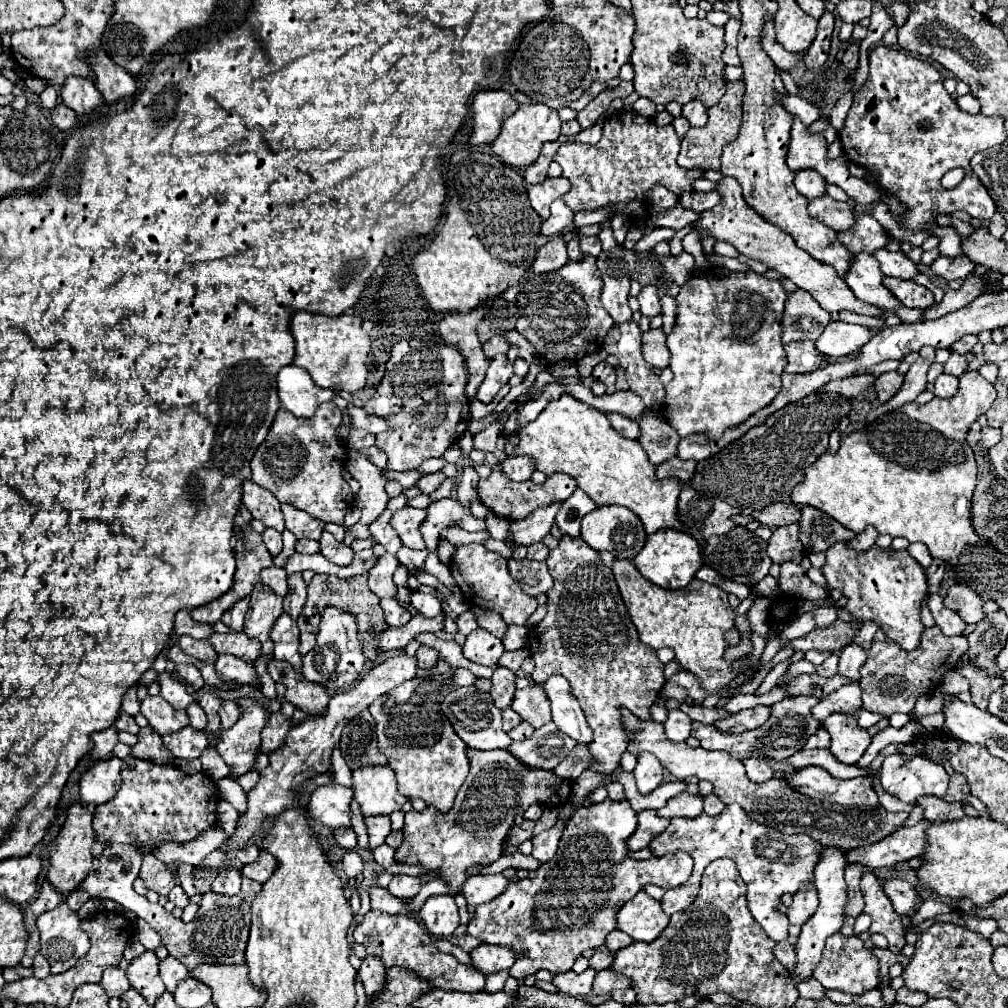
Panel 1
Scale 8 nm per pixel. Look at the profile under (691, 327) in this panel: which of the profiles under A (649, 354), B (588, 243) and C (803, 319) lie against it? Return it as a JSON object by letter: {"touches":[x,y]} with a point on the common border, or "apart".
{"A":{"touches":[668,350]},"B":"apart","C":{"touches":[781,321]}}

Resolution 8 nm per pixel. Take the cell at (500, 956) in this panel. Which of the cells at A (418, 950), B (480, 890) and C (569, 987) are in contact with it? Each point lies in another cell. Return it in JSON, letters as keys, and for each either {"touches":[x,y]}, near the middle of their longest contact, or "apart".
{"A":{"touches":[479,971]},"B":"apart","C":"apart"}

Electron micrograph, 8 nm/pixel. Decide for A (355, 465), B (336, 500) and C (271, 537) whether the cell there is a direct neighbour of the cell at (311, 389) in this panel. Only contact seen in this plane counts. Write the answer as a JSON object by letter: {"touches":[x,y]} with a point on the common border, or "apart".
{"A":"apart","B":{"touches":[302,416]},"C":"apart"}

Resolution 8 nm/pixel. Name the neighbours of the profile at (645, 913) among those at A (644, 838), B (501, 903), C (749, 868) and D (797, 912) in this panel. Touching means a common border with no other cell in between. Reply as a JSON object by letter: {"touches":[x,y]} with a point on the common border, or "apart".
{"A":"apart","B":{"touches":[621,907]},"C":{"touches":[662,910]},"D":"apart"}

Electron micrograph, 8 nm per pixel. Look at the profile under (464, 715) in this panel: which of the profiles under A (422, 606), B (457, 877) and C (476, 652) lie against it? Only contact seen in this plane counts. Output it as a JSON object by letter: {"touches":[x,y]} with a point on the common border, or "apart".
{"A":"apart","B":{"touches":[486,750]},"C":"apart"}

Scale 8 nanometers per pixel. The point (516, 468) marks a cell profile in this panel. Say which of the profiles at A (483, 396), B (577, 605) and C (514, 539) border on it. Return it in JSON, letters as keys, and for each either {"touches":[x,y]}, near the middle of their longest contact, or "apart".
{"A":"apart","B":"apart","C":"apart"}

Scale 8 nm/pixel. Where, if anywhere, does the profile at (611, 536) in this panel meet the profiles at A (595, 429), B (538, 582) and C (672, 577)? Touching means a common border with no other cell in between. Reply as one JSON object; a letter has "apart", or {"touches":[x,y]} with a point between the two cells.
{"A":{"touches":[628,509]},"B":"apart","C":{"touches":[641,549]}}

